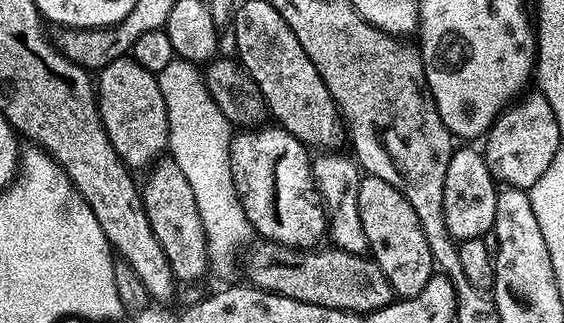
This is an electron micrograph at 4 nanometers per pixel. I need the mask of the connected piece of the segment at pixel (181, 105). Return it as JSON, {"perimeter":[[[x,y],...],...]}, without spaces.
{"perimeter":[[[172,60],[163,71],[162,88],[170,95],[170,155],[182,167],[186,179],[190,179],[194,199],[198,199],[198,215],[202,215],[204,234],[208,236],[211,268],[224,273],[231,267],[236,252],[249,244],[248,236],[254,233],[232,174],[234,126],[222,115],[218,103],[214,103],[201,70],[193,62]]]}

